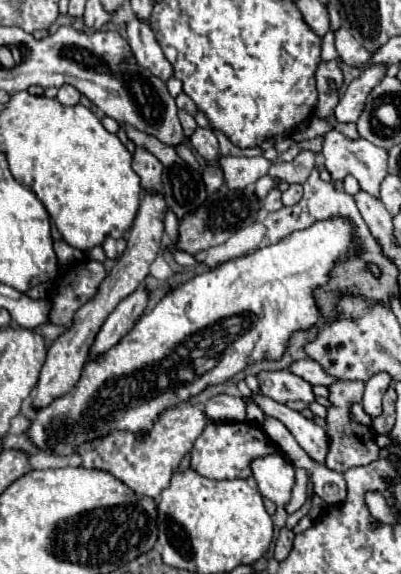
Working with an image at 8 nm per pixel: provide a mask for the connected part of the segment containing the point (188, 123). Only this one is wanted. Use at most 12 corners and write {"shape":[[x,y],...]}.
{"shape":[[178,110],[184,134],[190,136],[196,130],[194,116],[186,110]]}

